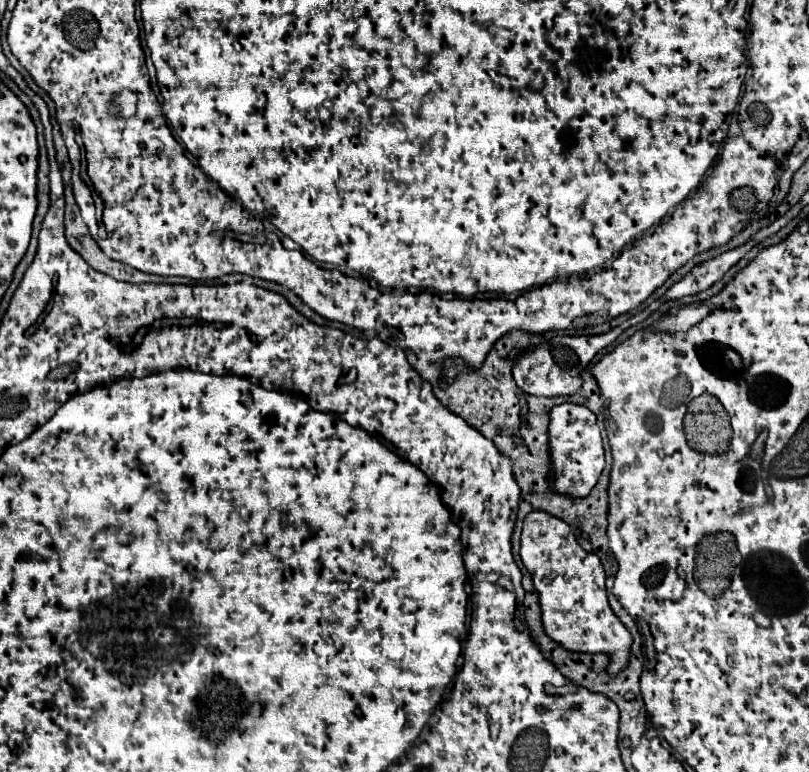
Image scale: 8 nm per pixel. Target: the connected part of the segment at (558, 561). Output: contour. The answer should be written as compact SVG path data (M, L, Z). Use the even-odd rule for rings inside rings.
M530 512L526 516L520 558L532 574L534 588L540 594L546 634L572 652L608 654L610 674L620 674L632 658L632 636L608 604L604 588L606 574L600 558L588 554L578 544L576 536L568 534L568 524L564 520L544 512Z

